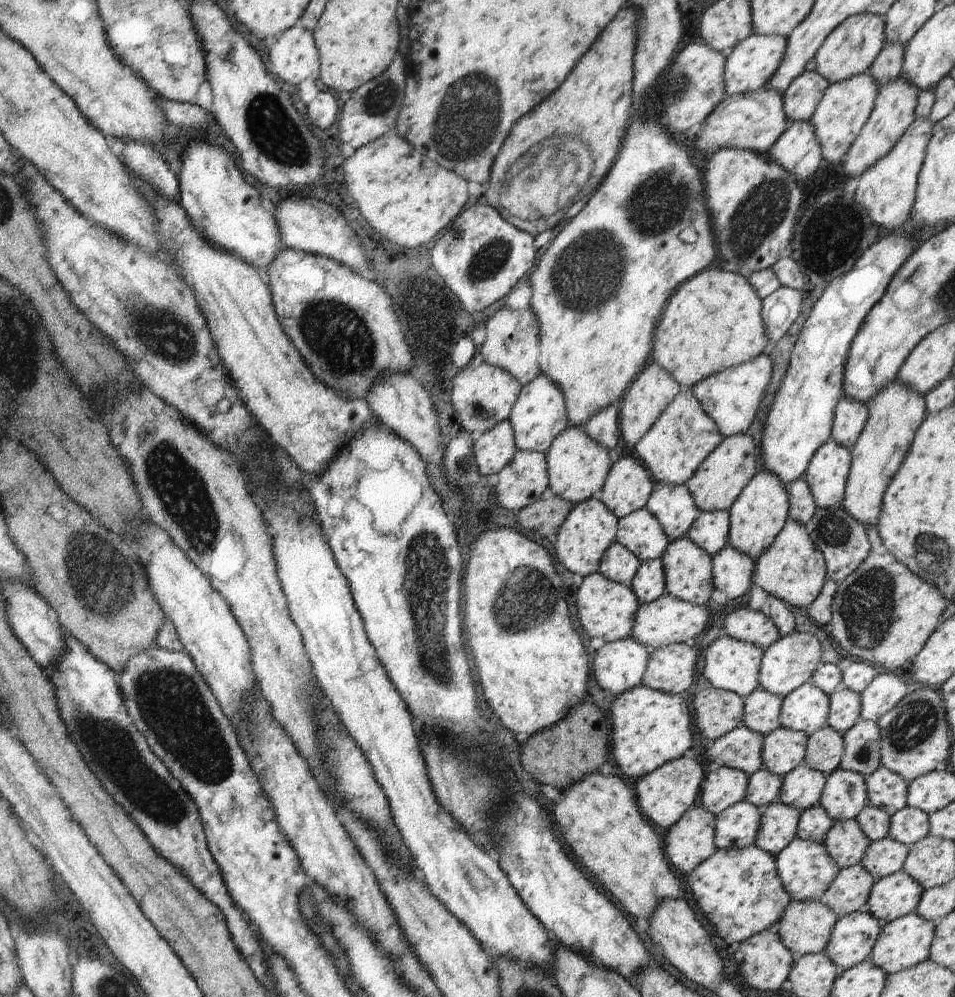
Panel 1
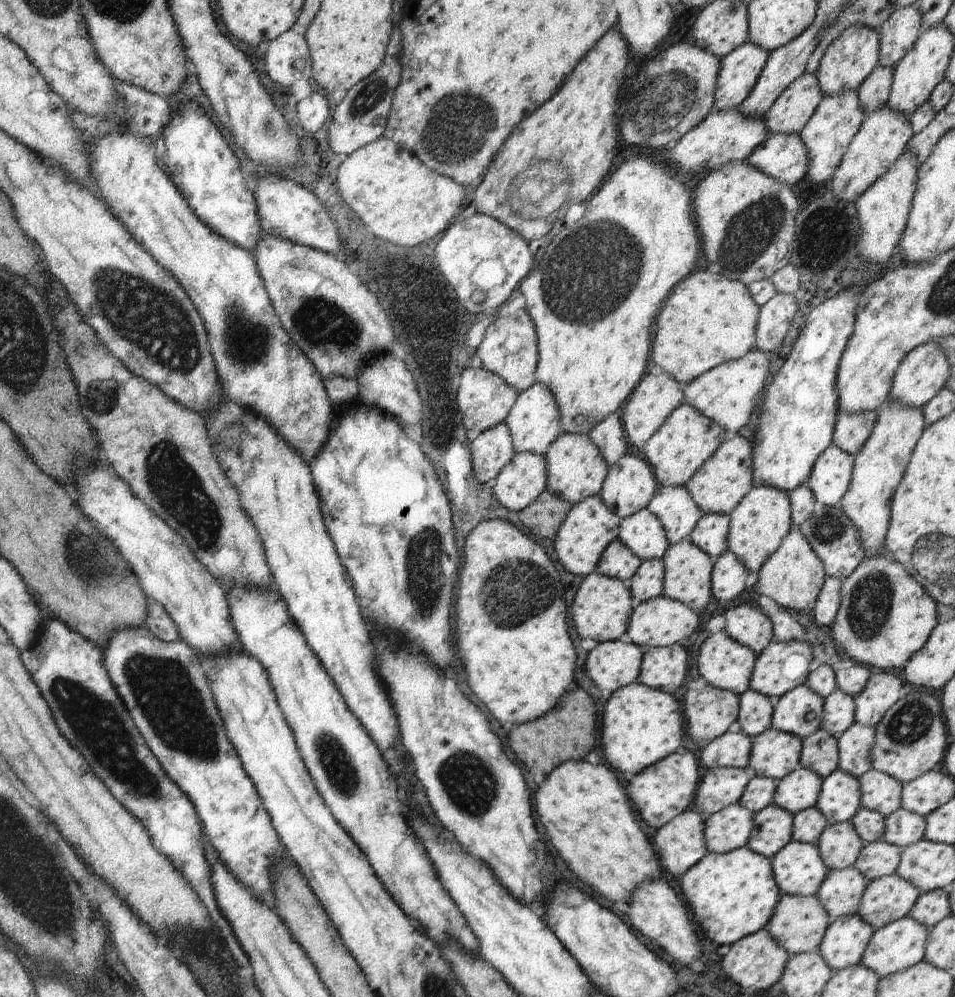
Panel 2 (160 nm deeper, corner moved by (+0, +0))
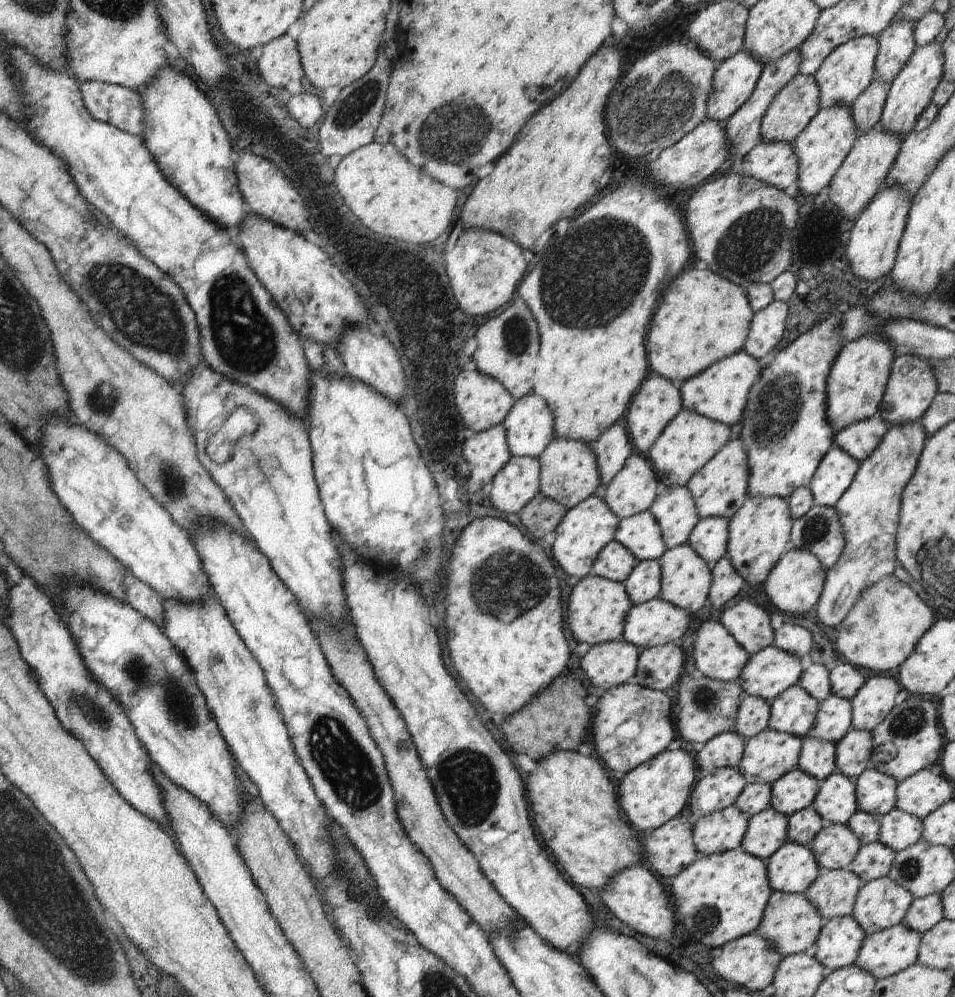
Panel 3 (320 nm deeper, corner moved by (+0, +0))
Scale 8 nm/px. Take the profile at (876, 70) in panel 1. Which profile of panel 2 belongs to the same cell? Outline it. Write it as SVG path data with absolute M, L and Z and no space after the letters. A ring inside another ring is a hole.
M878 64L857 90L865 118L887 104L893 81L893 68Z

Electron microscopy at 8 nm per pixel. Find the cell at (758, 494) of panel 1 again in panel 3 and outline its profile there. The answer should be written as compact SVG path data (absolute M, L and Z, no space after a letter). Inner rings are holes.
M746 497L744 504L729 520L727 558L748 584L764 584L780 557L790 548L793 519L787 499Z

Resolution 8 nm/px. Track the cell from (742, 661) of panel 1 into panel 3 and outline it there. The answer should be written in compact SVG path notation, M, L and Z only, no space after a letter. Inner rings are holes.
M705 621L695 633L695 668L711 679L735 681L750 658L746 650L720 621Z

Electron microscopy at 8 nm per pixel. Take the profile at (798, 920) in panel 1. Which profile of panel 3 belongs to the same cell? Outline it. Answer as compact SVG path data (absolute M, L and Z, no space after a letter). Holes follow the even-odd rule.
M773 891L766 903L762 920L755 930L780 956L804 953L813 946L825 920L816 912L803 893Z

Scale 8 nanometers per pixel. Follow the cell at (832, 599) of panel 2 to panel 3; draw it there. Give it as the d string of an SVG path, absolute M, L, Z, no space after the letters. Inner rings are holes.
M919 420L890 426L877 449L860 463L852 484L836 503L845 545L838 562L827 569L825 583L814 608L822 624L838 628L866 589L894 574L898 565L896 535L902 491L914 476L927 437Z

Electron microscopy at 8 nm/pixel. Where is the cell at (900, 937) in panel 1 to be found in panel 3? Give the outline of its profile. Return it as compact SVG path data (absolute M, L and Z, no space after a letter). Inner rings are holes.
M903 922L886 930L866 935L859 946L855 964L862 970L868 971L876 980L888 978L890 975L894 976L917 962L922 935L923 933L913 931Z

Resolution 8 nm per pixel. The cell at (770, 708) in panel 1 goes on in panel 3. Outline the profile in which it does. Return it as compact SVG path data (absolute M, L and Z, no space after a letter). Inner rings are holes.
M752 695L741 700L733 732L747 740L768 729L770 718L769 705L770 702Z

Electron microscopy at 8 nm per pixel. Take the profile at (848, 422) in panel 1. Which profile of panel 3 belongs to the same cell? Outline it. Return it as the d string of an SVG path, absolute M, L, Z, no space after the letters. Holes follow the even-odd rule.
M877 412L872 418L855 422L835 434L835 445L845 450L859 463L877 449L890 425Z

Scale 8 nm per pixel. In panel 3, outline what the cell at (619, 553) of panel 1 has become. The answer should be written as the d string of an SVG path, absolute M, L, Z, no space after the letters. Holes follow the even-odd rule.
M614 539L598 553L591 574L611 581L623 581L638 563L639 560L621 542Z

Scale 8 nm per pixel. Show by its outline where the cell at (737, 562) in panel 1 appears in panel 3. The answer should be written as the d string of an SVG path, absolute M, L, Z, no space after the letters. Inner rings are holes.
M722 557L711 567L712 582L709 588L709 600L714 608L722 608L726 602L736 598L736 594L744 586L744 579L727 557Z

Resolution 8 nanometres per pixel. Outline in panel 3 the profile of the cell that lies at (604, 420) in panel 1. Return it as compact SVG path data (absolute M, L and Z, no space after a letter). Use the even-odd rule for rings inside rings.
M614 423L592 444L599 470L599 490L604 491L613 478L624 468L625 460L635 451L626 425Z

